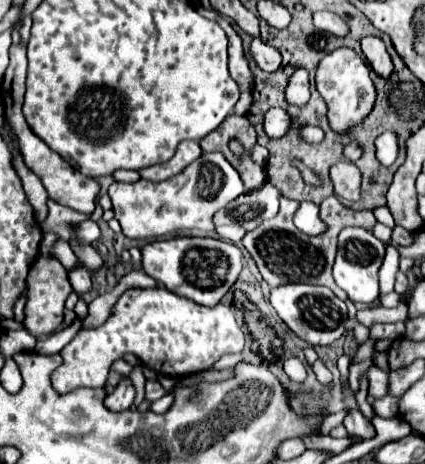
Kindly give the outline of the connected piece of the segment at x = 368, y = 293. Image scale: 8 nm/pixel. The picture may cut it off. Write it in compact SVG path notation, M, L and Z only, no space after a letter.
M344 228L338 236L338 254L334 262L334 280L354 302L372 302L378 298L378 270L384 260L384 242L370 230Z

